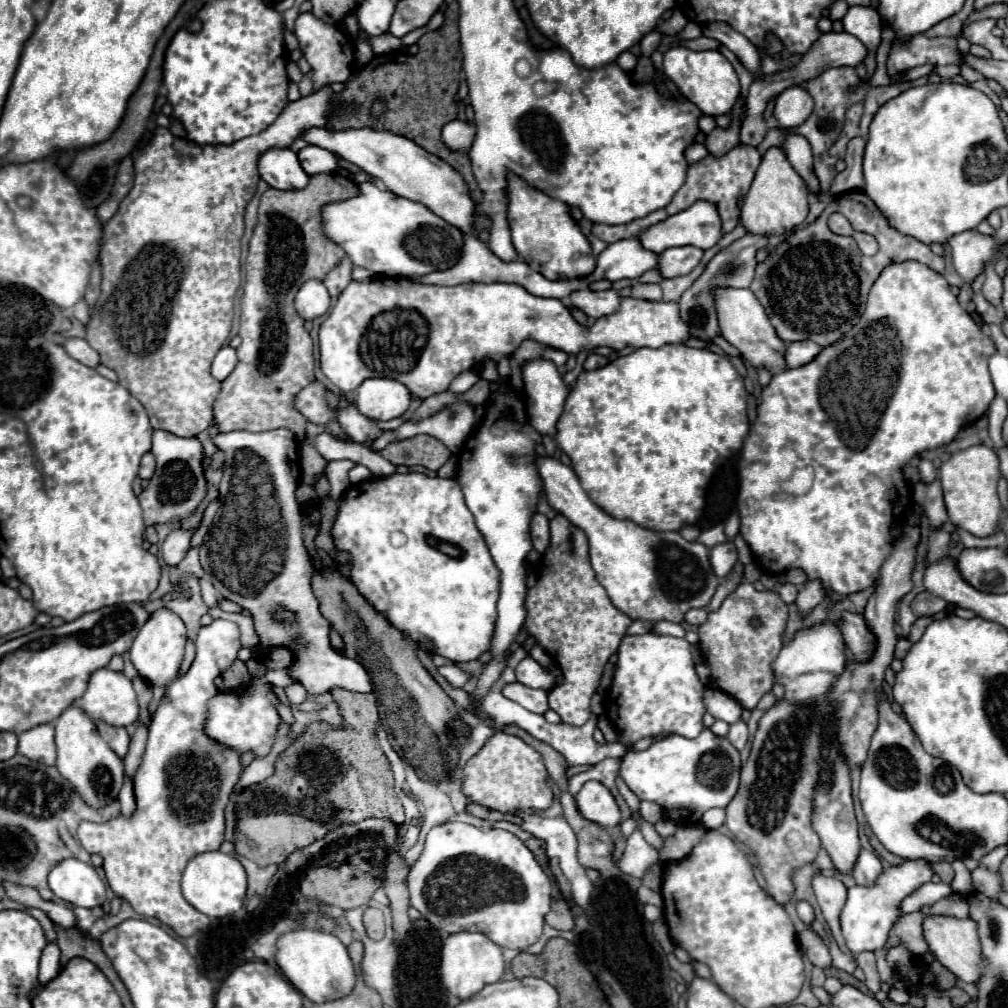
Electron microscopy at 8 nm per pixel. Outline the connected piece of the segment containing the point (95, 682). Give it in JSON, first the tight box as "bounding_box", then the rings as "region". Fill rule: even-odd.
{"bounding_box":[81,668,139,726],"region":[[[109,668],[93,672],[81,698],[81,708],[91,720],[103,720],[113,726],[127,726],[139,718],[139,704],[131,680],[123,672]]]}

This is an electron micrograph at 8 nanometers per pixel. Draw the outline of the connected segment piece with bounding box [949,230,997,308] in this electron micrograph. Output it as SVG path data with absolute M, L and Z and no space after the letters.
M975 230L961 232L949 240L955 270L967 280L967 286L959 292L959 304L965 308L971 302L971 282L973 278L983 272L985 264L995 256L997 240L991 236L983 236Z

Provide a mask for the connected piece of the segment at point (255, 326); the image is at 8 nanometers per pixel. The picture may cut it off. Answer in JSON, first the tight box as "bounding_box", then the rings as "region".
{"bounding_box":[213,174,359,440],"region":[[[315,174],[305,190],[269,188],[261,196],[259,222],[249,242],[245,298],[241,298],[239,362],[231,376],[221,382],[213,404],[213,418],[219,432],[287,428],[297,440],[305,440],[307,420],[293,408],[293,398],[303,386],[315,380],[315,360],[311,336],[303,326],[303,318],[295,312],[293,298],[305,280],[323,280],[345,258],[343,248],[327,240],[321,212],[327,204],[349,200],[357,194],[359,186],[347,180],[347,176]]]}

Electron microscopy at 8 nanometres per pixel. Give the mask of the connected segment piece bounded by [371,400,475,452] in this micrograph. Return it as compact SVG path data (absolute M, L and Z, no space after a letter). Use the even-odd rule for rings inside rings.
M461 400L457 404L443 408L435 416L429 416L419 422L409 420L409 422L401 424L397 430L391 430L391 432L379 436L371 444L371 450L381 452L393 440L413 438L417 434L429 434L429 436L441 440L451 452L455 452L469 438L473 428L475 428L475 408Z

